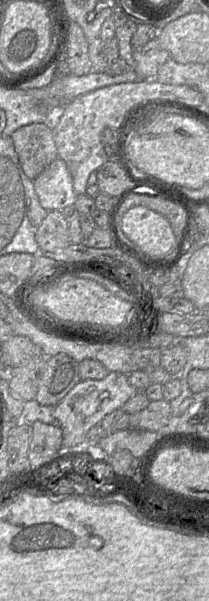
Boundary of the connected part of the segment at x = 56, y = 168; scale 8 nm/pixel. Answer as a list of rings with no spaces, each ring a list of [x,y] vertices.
[[[59,157],[33,183],[40,204],[47,211],[62,211],[76,202],[73,178],[66,163]]]

